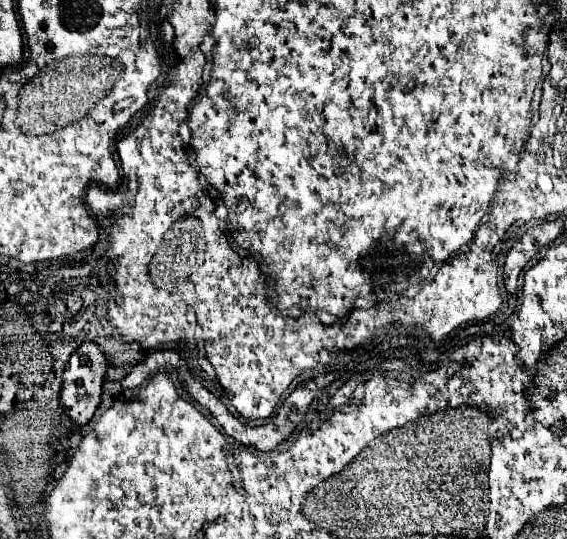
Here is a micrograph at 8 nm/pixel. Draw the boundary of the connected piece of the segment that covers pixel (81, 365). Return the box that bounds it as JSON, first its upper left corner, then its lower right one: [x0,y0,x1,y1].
[60,343,108,427]

